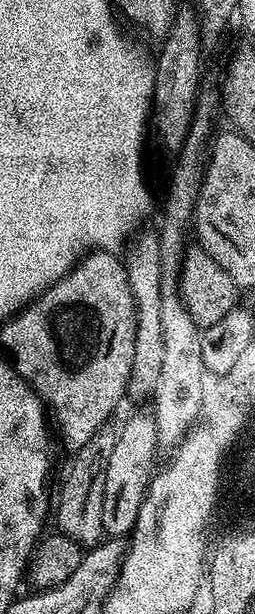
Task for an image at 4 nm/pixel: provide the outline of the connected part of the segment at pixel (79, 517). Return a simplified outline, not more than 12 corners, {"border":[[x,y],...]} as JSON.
{"border":[[117,434],[71,454],[55,528],[81,547],[105,536],[106,465]]}

